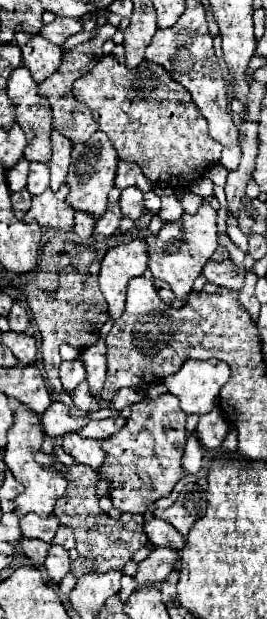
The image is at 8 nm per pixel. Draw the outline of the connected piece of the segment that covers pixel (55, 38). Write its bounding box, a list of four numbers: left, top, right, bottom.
[40,17,82,45]

